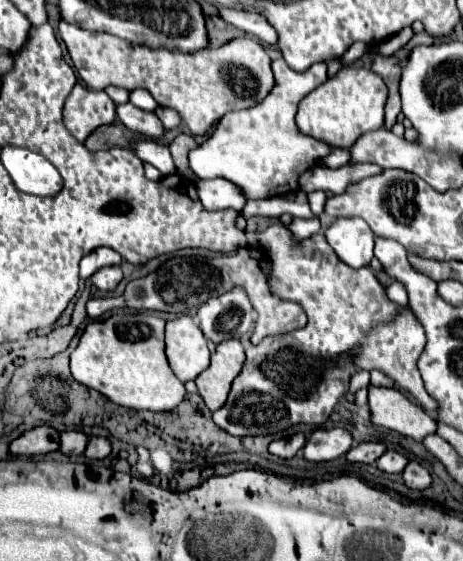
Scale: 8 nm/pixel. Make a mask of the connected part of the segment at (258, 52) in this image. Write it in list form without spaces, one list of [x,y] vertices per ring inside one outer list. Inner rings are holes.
[[[60,23],[58,33],[66,43],[74,69],[90,89],[106,89],[108,85],[134,91],[138,87],[150,91],[158,105],[176,109],[184,125],[194,135],[204,135],[216,125],[224,113],[250,109],[266,99],[274,85],[270,57],[264,47],[250,37],[232,39],[218,49],[200,49],[194,53],[150,49],[130,45],[110,33],[90,33],[80,27]],[[172,103],[184,103],[172,105]]]

